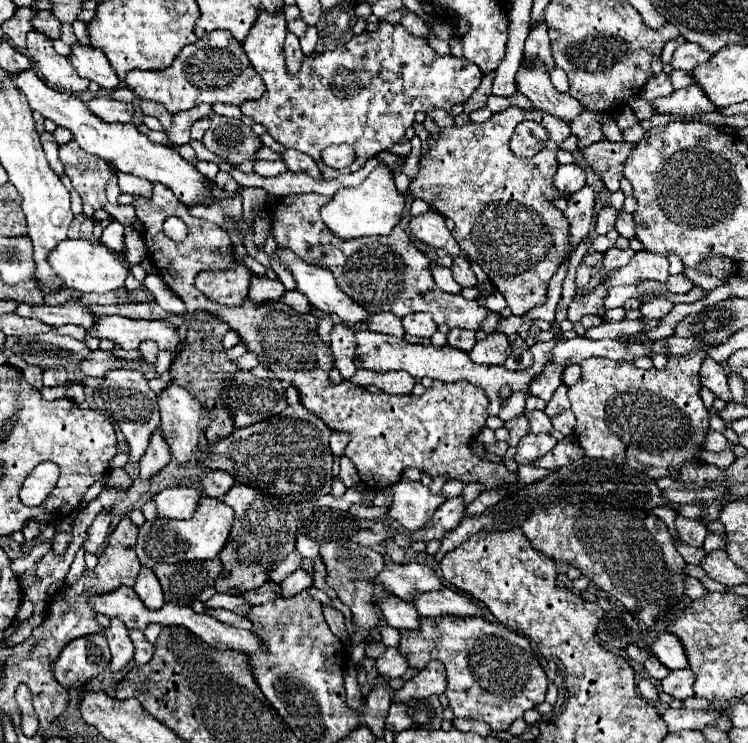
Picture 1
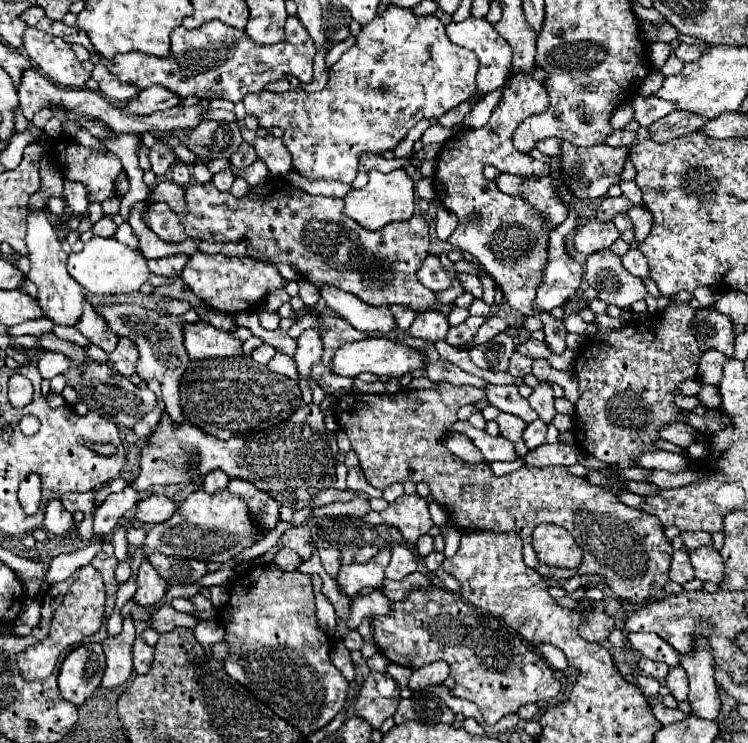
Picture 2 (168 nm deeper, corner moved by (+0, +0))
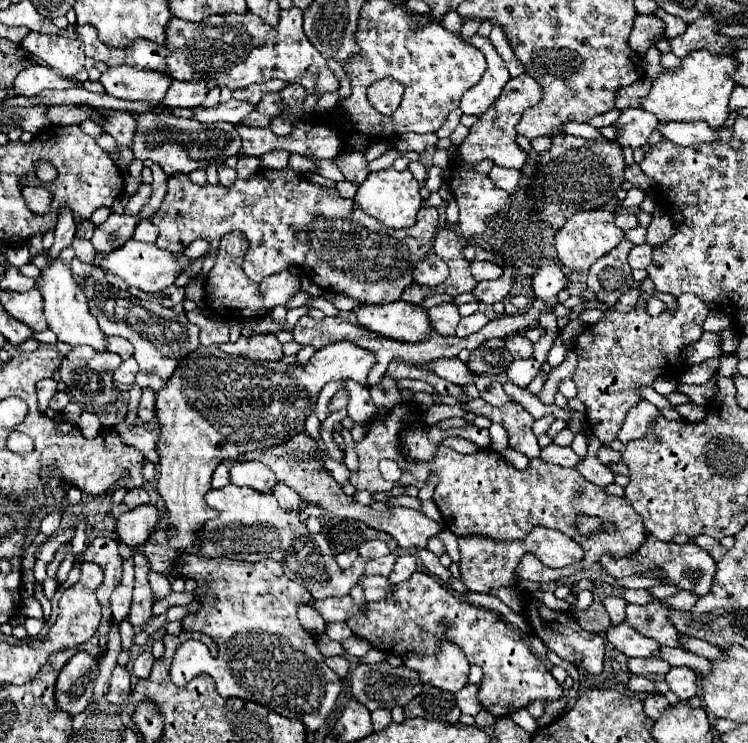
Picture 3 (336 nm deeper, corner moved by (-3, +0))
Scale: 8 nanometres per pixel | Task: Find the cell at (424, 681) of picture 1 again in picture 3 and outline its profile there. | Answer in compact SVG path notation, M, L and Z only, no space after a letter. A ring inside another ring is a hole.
M456 644L440 646L440 654L436 656L404 656L402 660L404 666L418 672L424 684L448 690L452 694L458 692L468 680L470 664Z

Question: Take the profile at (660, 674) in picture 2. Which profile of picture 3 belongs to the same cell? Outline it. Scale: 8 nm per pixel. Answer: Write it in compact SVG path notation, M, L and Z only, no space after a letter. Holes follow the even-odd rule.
M630 658L628 668L630 672L642 676L664 676L670 670L670 664L662 658Z

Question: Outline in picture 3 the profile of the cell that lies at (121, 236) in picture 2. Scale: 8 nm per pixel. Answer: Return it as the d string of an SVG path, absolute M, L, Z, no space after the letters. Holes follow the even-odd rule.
M140 220L138 224L136 224L136 230L134 230L134 240L140 240L140 242L154 242L156 240L156 236L158 236L158 232L156 232L156 228L152 228L152 224L148 224L148 220Z

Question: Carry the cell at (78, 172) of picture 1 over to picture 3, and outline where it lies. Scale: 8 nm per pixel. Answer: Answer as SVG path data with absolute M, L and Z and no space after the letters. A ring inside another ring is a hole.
M66 204L58 208L58 222L56 222L56 238L54 244L48 252L48 256L58 256L62 248L72 244L74 238L74 230L76 230L76 222L72 216L72 208L68 208Z

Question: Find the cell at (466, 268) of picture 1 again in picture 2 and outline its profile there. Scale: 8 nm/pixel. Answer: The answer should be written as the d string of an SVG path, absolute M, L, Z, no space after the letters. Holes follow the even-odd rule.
M459 274L459 280L461 284L465 286L465 290L469 294L473 294L473 298L483 298L483 284L477 276L471 276L471 274Z

